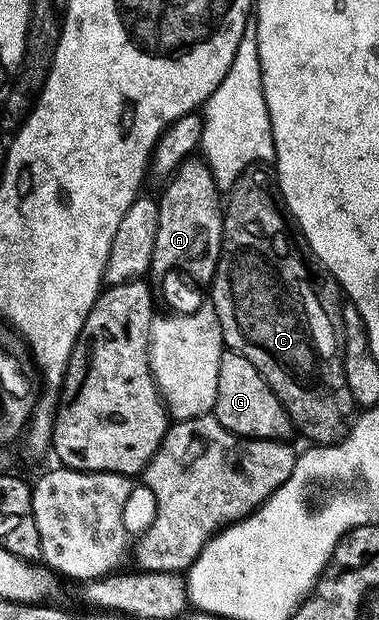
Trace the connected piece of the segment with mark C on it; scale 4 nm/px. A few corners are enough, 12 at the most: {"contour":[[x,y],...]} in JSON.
{"contour":[[270,161],[226,195],[209,305],[298,433],[357,410],[339,281]]}

